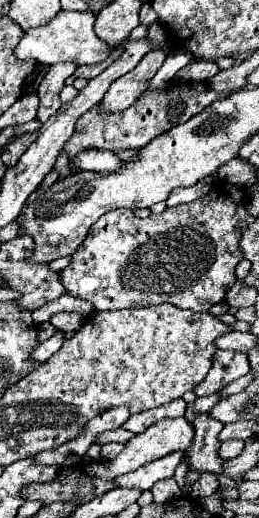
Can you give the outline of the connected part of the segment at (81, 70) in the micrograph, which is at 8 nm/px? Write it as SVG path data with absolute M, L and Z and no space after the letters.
M105 60L105 62L99 62L99 64L93 64L93 66L79 66L77 70L75 70L75 78L87 78L87 80L91 80L91 78L95 78L95 76L99 76L107 66L111 64L111 60Z

